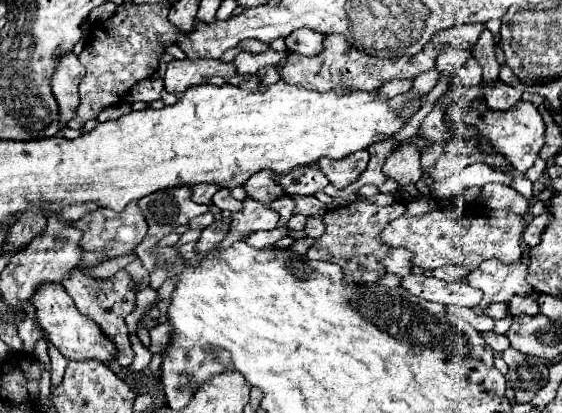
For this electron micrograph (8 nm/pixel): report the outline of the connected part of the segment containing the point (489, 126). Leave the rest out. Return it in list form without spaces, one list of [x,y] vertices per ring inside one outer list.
[[[470,87],[464,95],[460,95],[450,107],[448,107],[448,117],[452,121],[462,121],[464,125],[472,125],[478,133],[484,133],[486,139],[492,141],[492,145],[496,145],[496,149],[514,165],[514,169],[524,175],[536,161],[538,157],[538,151],[542,149],[544,145],[544,119],[542,115],[538,113],[538,109],[532,105],[532,103],[516,103],[512,109],[508,111],[492,111],[488,109],[484,103],[480,103],[476,109],[468,111],[470,109],[470,99],[480,99],[482,89],[480,87]]]

